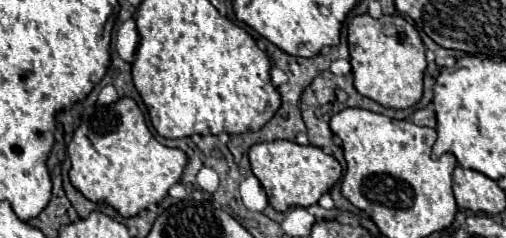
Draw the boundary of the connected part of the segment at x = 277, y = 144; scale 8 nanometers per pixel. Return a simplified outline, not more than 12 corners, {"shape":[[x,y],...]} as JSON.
{"shape":[[280,139],[250,149],[270,205],[310,207],[342,177],[320,147]]}

